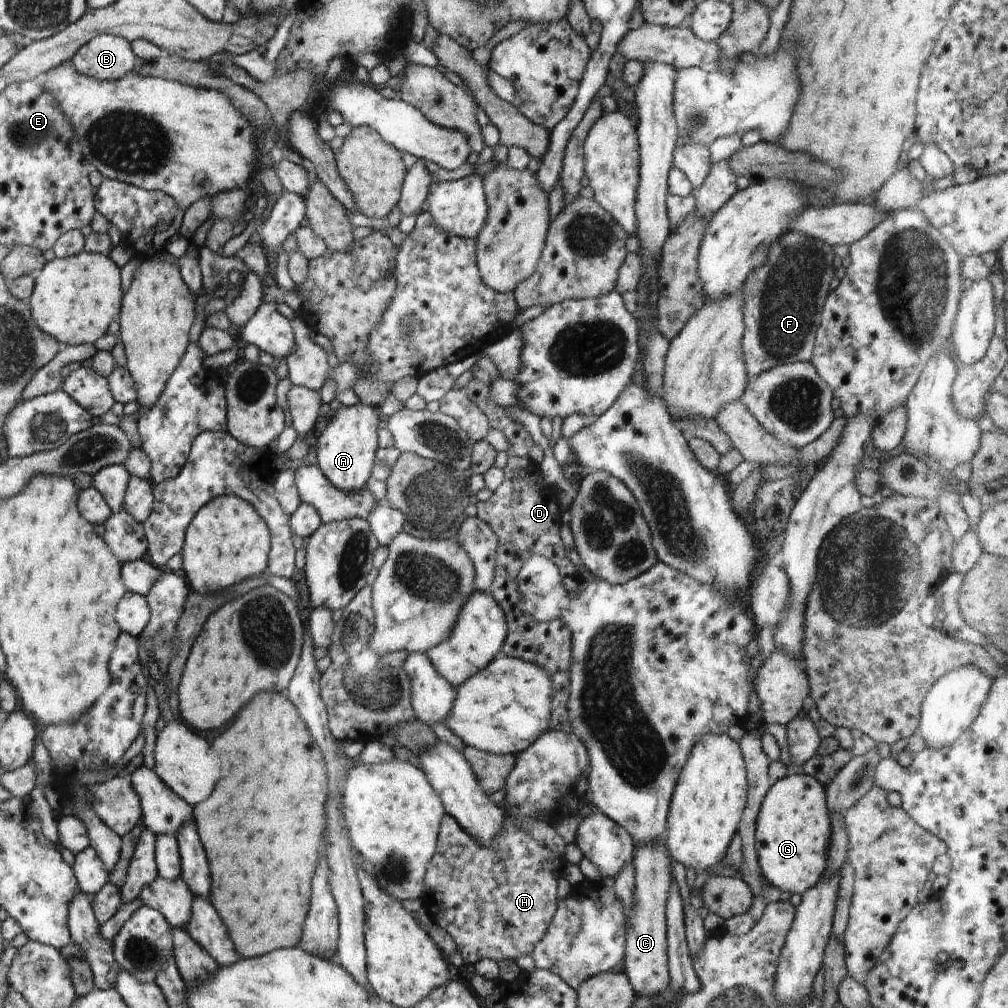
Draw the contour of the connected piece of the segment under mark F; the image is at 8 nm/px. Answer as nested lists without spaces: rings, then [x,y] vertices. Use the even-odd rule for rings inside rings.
[[[788,230],[767,250],[767,262],[747,276],[742,288],[745,331],[741,347],[748,381],[775,366],[811,360],[816,329],[821,321],[818,315],[822,312],[825,298],[831,292],[829,280],[834,276],[833,257],[832,247],[822,240]]]

